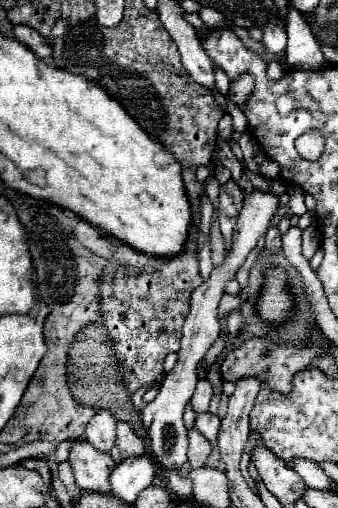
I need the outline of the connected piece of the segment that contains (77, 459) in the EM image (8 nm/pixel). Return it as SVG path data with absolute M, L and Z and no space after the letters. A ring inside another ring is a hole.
M73 440L69 452L69 464L75 474L75 482L83 490L109 492L109 474L115 468L111 454L99 452L93 446L87 446L85 440Z

